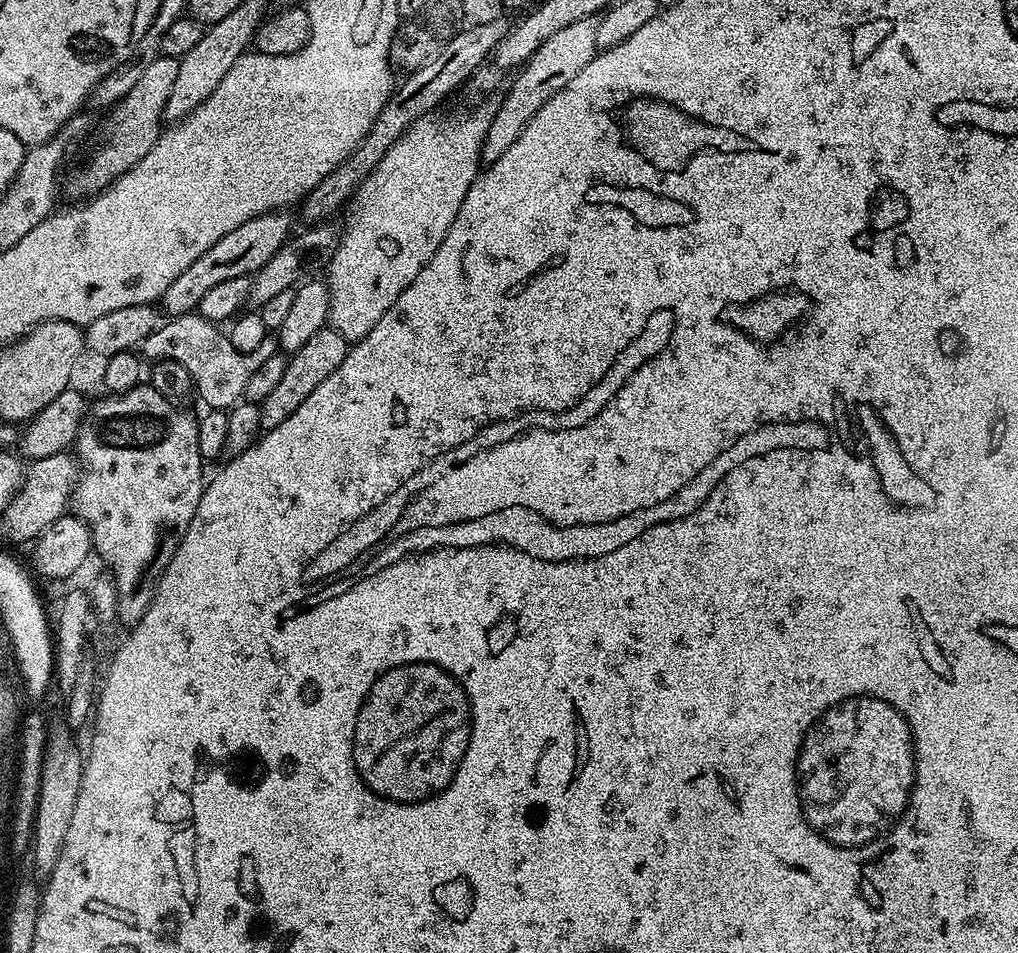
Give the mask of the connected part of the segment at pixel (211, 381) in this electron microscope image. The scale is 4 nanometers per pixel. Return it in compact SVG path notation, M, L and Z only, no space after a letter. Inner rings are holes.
M189 314L179 321L176 328L176 337L172 340L172 328L168 322L161 323L158 330L154 330L142 345L142 352L149 361L173 360L192 375L192 387L195 395L200 395L200 400L212 410L228 410L243 397L246 390L246 382L259 370L270 358L278 355L277 337L270 334L262 338L262 343L249 352L234 350L234 346L228 341L227 335L220 332L213 321L207 320L199 314Z

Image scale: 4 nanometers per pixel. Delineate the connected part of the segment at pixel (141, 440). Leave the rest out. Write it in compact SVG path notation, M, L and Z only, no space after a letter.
M141 386L122 392L119 394L105 395L105 400L100 400L97 404L91 405L90 411L85 415L84 423L80 425L78 434L76 435L76 443L74 445L75 455L78 457L79 463L83 465L82 471L79 473L76 482L76 491L72 494L70 501L71 507L74 509L75 515L88 523L88 529L92 535L92 546L95 555L101 556L108 563L110 576L116 583L117 590L117 610L116 614L119 623L124 623L125 626L137 624L142 618L142 614L146 614L146 610L152 601L153 591L150 589L150 584L144 581L144 575L148 572L148 567L152 564L152 559L156 556L156 547L160 544L160 535L164 532L164 527L169 524L172 528L183 530L187 528L188 523L194 518L194 510L198 510L198 502L204 493L205 481L200 480L200 467L202 461L200 451L198 450L198 420L194 415L191 416L188 412L179 412L177 405L171 400L167 400L162 394L158 394L158 390L154 390L150 386Z

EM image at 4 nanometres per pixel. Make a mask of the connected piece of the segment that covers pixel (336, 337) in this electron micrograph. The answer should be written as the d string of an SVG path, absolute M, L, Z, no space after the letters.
M325 326L312 338L307 339L306 344L300 350L291 353L287 357L286 374L282 374L278 387L260 405L262 429L282 426L282 422L286 422L286 418L290 418L290 414L294 414L294 410L298 410L298 406L302 406L302 402L306 402L306 398L314 394L314 389L324 379L330 378L330 374L334 374L338 366L342 366L342 358L346 358L349 347L349 341L344 340L342 334L338 334L331 326Z

